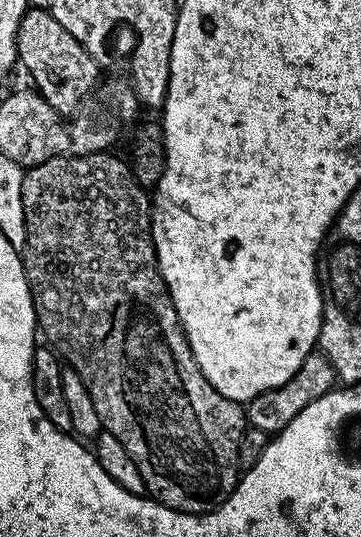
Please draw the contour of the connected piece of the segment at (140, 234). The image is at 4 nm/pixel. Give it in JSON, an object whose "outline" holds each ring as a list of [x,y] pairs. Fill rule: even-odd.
{"outline":[[[112,151],[89,152],[85,156],[56,156],[47,162],[37,164],[25,172],[23,178],[23,218],[25,219],[25,246],[23,259],[25,277],[29,283],[29,293],[33,296],[33,309],[37,315],[37,326],[42,337],[46,336],[54,352],[68,367],[73,368],[83,378],[83,386],[87,386],[87,394],[91,394],[91,402],[95,402],[95,410],[99,413],[99,422],[104,431],[115,434],[119,442],[123,442],[123,450],[131,454],[131,462],[139,466],[139,474],[143,474],[145,492],[158,504],[167,506],[176,512],[200,514],[212,512],[233,493],[239,479],[237,459],[239,458],[240,439],[247,429],[247,412],[238,401],[227,398],[207,382],[203,370],[199,370],[199,362],[195,362],[195,354],[191,354],[191,346],[185,337],[179,314],[173,305],[169,287],[161,277],[157,265],[157,251],[153,245],[151,230],[151,196],[140,182],[133,177],[133,169],[124,159],[112,156]]]}

